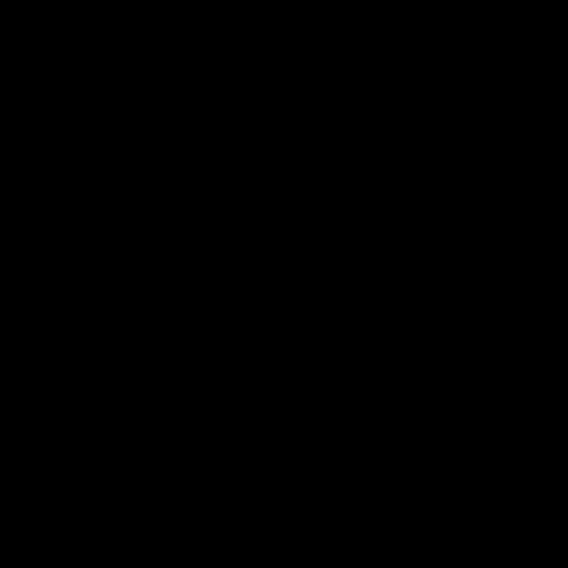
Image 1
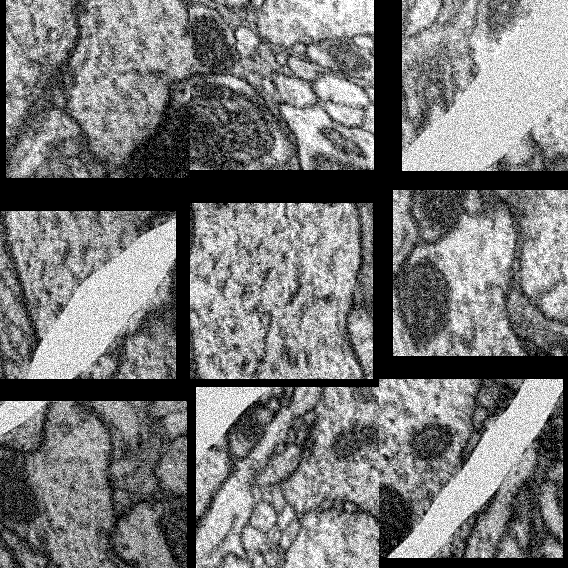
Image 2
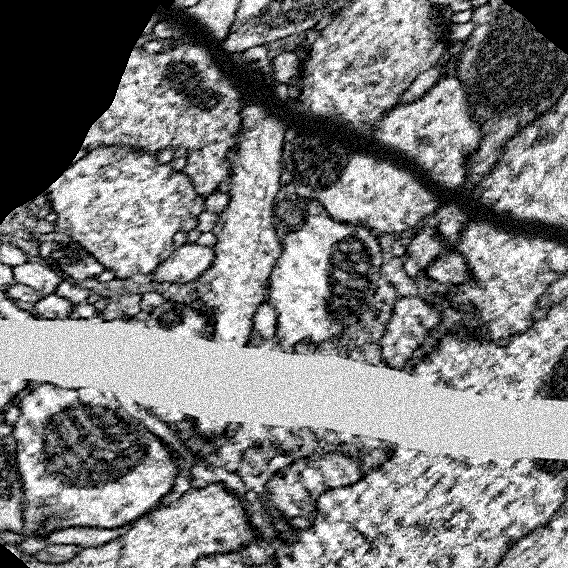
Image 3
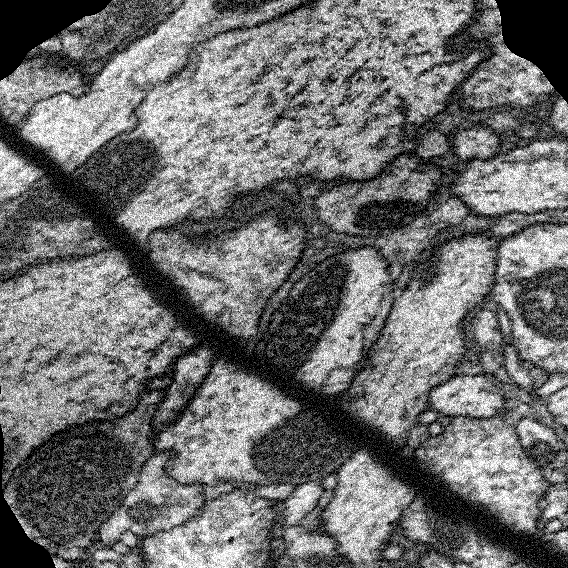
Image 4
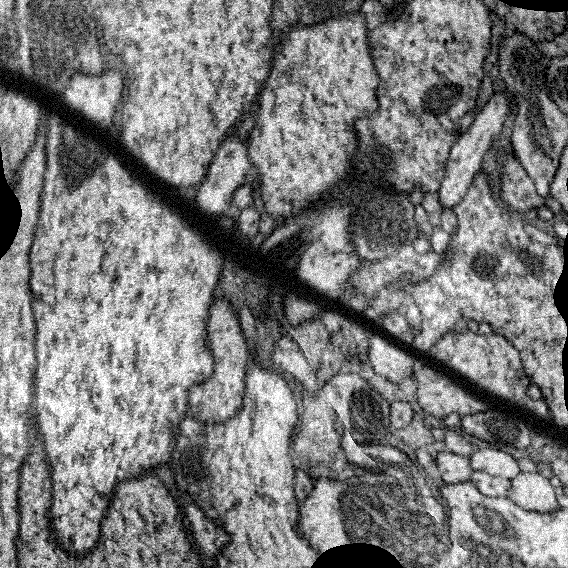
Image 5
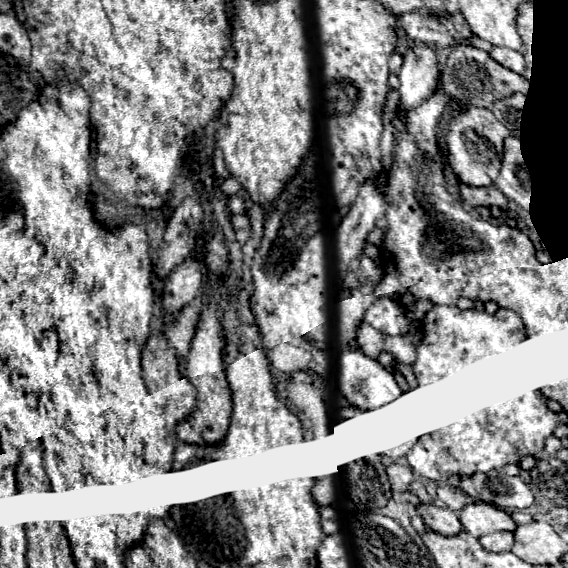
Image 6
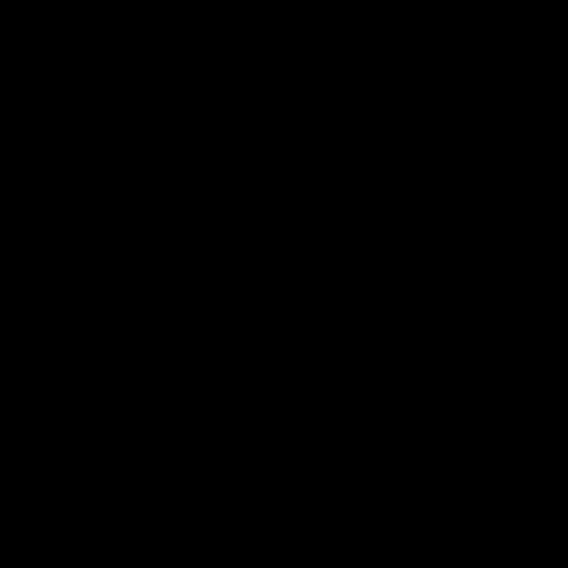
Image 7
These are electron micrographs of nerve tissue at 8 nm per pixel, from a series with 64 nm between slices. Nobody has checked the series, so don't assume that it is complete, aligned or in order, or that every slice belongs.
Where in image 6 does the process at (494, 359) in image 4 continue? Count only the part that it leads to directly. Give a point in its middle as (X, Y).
(402, 478)

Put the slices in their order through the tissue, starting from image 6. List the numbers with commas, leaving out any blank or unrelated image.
6, 2, 5, 3, 4

